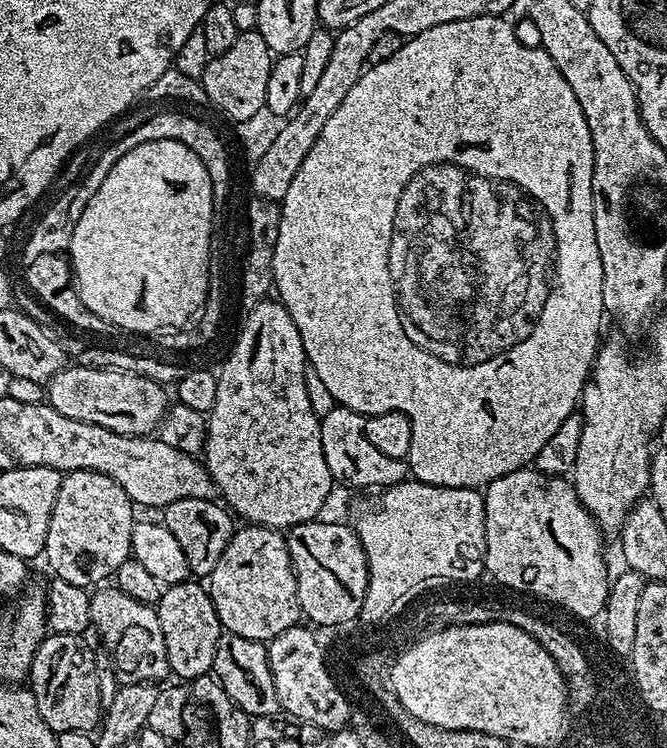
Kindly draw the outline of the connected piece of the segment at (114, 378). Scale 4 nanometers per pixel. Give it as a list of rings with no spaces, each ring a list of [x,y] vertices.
[[[65,366],[48,379],[46,402],[58,414],[66,414],[66,418],[102,426],[114,434],[151,437],[170,403],[170,396],[164,392],[165,385],[136,372]]]

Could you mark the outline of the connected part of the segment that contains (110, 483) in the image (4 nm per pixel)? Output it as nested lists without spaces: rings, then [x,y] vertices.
[[[94,470],[63,473],[42,553],[52,567],[51,575],[86,589],[103,585],[107,576],[115,577],[122,562],[132,555],[132,511],[132,499],[114,478]]]

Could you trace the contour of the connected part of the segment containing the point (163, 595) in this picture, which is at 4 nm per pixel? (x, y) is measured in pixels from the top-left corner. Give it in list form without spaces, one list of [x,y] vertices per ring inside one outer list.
[[[189,578],[180,584],[167,585],[160,593],[160,600],[154,605],[158,622],[162,626],[162,638],[166,638],[168,671],[184,682],[197,680],[212,672],[214,654],[222,635],[220,619],[214,610],[209,589],[200,584],[203,583]]]

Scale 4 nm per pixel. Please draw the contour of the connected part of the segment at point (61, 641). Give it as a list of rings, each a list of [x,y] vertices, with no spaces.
[[[57,632],[45,635],[34,654],[30,687],[38,702],[38,714],[42,714],[46,726],[50,726],[52,732],[92,732],[102,719],[94,648],[80,636]]]

